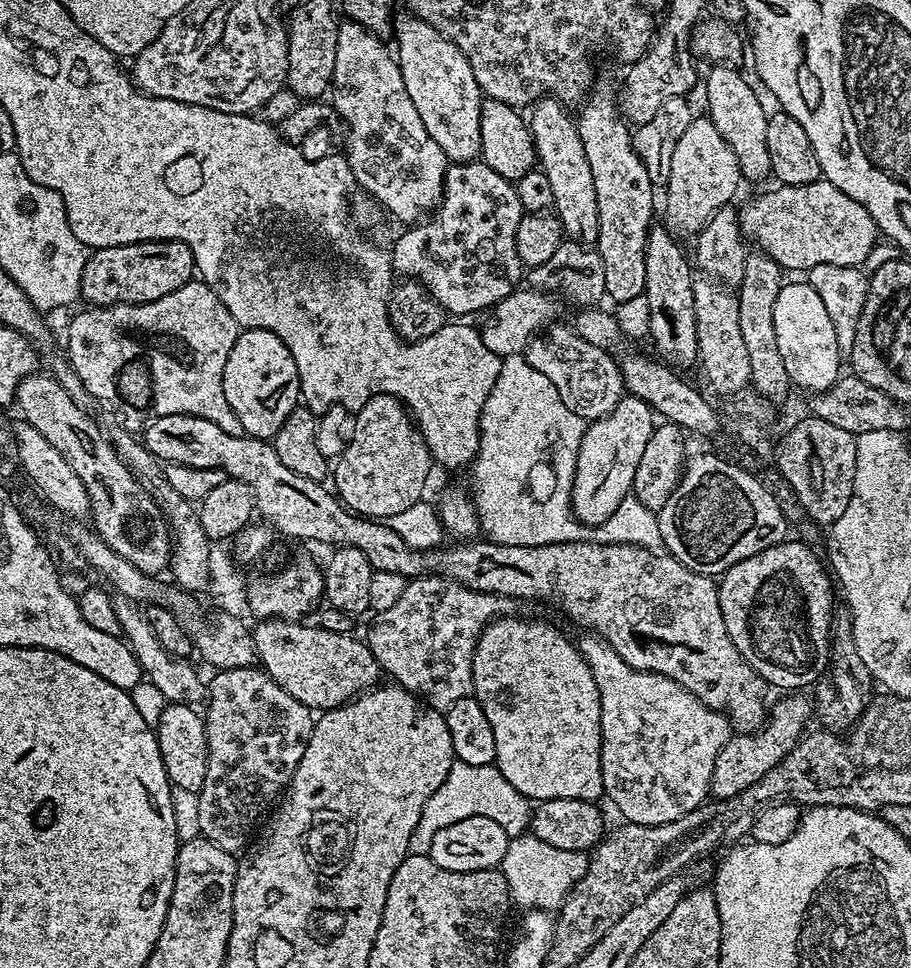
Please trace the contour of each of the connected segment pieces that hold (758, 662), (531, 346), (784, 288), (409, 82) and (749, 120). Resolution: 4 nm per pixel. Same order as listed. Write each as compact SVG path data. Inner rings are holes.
M793 538L770 546L770 550L762 550L750 558L739 560L719 577L722 622L726 622L726 634L730 634L730 642L738 646L738 654L750 662L765 685L784 688L780 690L804 690L804 687L816 684L828 671L834 609L832 584L834 588L834 580L825 561L814 550Z
M553 322L543 331L536 333L525 345L522 355L530 366L534 366L534 370L538 370L538 374L550 378L550 386L558 390L558 398L562 398L562 402L566 402L566 406L574 410L578 418L586 422L601 420L606 414L610 414L610 410L614 410L614 406L618 406L621 396L625 395L624 379L620 374L617 357L612 357L613 353L609 349L591 345L586 339L580 337L573 327L568 325L567 328L560 323Z
M806 282L800 284L781 283L778 298L774 298L774 334L778 338L778 350L782 354L782 366L786 366L786 374L793 385L805 388L808 394L824 392L834 386L842 376L840 359L842 353L834 334L834 324L830 322L830 314L826 314L826 306L822 298L818 298L818 290Z
M404 14L401 20L399 17L395 32L394 52L398 57L402 80L430 138L434 138L449 161L477 159L481 155L479 118L482 93L474 78L474 70L470 70L470 62L466 62L462 50L438 34L434 26L411 15Z
M717 64L707 69L708 77L703 77L704 96L708 99L707 119L718 126L718 134L726 138L726 146L734 150L734 158L738 158L740 175L745 181L764 180L772 176L770 166L770 149L766 147L766 122L769 113L764 112L764 104L760 96L748 85L748 80L736 66Z

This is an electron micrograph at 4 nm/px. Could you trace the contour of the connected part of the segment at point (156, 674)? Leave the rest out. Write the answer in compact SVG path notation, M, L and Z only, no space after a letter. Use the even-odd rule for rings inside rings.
M116 594L112 596L112 605L114 606L114 615L118 617L118 626L123 639L138 658L141 673L146 677L146 680L162 690L167 703L199 705L199 700L201 699L201 703L205 699L206 684L205 681L200 681L195 666L188 664L192 662L179 656L171 656L167 652L162 646L162 642L158 642L158 637L155 636L147 615L141 611L136 602Z

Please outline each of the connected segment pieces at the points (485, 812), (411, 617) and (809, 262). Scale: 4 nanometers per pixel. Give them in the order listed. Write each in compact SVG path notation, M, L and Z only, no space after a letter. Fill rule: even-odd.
M453 763L450 774L446 774L446 782L430 794L426 806L422 806L422 818L418 818L418 826L414 826L414 834L410 834L409 853L414 856L426 856L432 845L434 834L438 830L446 830L446 826L454 826L454 822L462 822L462 818L491 818L498 822L509 837L516 838L519 832L527 833L532 819L533 805L527 796L523 796L502 774L495 764L486 766L466 766Z
M425 576L412 578L405 583L398 602L387 610L375 613L368 628L366 643L374 658L385 673L400 687L424 701L438 712L447 712L458 698L473 695L472 659L476 649L476 640L486 625L492 623L501 614L512 614L517 611L517 601L510 596L495 596L489 592L475 592L453 580L442 576Z
M818 179L806 186L786 186L785 184L773 187L773 192L752 200L743 209L739 209L740 231L749 241L756 240L755 247L765 252L774 262L780 264L781 269L801 268L807 270L819 264L830 266L850 266L851 268L863 265L863 260L872 252L876 244L878 229L874 218L858 202L854 202L838 186L834 186L826 179Z

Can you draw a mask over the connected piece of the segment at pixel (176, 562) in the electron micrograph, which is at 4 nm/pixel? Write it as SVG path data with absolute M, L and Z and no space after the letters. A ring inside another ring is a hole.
M116 428L110 432L110 439L114 450L123 458L125 464L136 473L142 481L142 486L152 495L156 501L156 507L160 509L169 529L174 533L174 551L170 561L171 579L175 587L184 589L188 593L200 594L209 587L208 580L208 552L210 541L207 534L202 530L200 517L193 501L184 500L182 494L176 493L166 482L161 461L146 450L146 446L136 437L131 436L124 428Z

